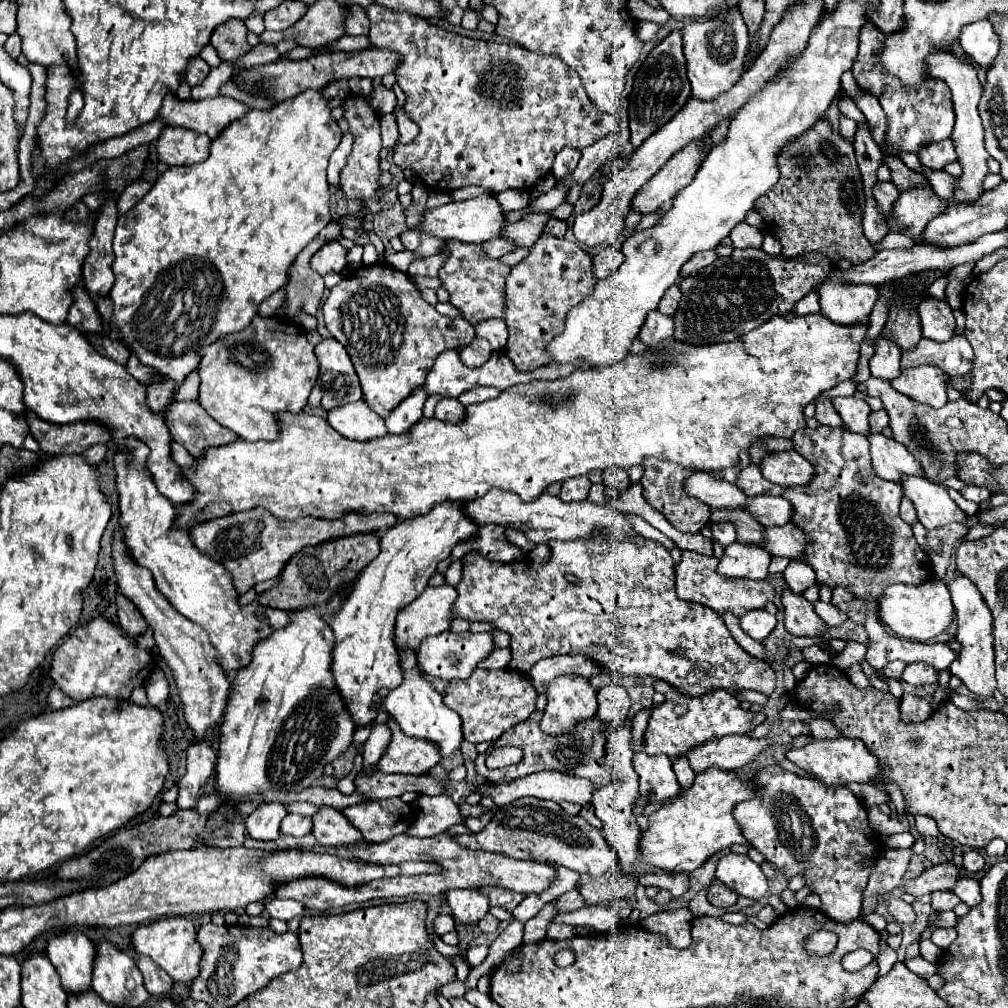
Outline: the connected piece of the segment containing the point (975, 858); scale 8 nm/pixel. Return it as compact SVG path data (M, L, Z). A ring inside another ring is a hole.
M970 850L964 854L964 868L968 872L978 872L984 868L984 864L986 864L986 860L984 860L984 854L980 850Z

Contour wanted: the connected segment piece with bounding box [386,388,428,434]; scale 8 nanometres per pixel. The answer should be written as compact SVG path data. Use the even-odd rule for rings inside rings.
M418 388L418 392L412 392L406 402L398 404L398 408L394 408L394 412L390 412L390 416L386 418L386 426L390 434L404 434L410 430L412 424L416 424L422 418L422 406L426 402L426 392L422 392L422 388Z

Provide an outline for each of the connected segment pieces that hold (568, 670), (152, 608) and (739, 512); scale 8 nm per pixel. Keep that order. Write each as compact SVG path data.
M550 656L534 664L534 668L528 672L530 684L538 694L546 694L546 688L550 680L558 676L578 676L578 678L592 678L594 674L600 674L604 668L590 662L582 656Z
M114 532L112 538L112 560L114 560L114 574L118 580L118 590L130 598L130 602L140 610L148 626L154 630L156 648L162 656L162 660L170 666L180 700L184 704L184 716L188 726L194 730L194 736L202 740L206 736L206 730L220 724L224 708L226 708L226 696L230 688L230 680L226 678L224 670L216 662L216 650L210 644L206 632L190 622L188 618L182 618L180 612L174 610L174 606L158 592L154 578L146 568L140 564L134 564L130 556L126 556L126 544L122 544L122 532Z
M710 508L710 522L730 520L738 530L738 542L750 542L762 546L764 542L764 526L758 524L746 510L742 508Z

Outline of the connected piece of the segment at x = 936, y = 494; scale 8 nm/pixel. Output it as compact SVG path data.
M904 476L900 480L904 496L912 500L920 522L926 530L940 528L948 522L966 522L968 516L948 496L946 488L920 476Z

